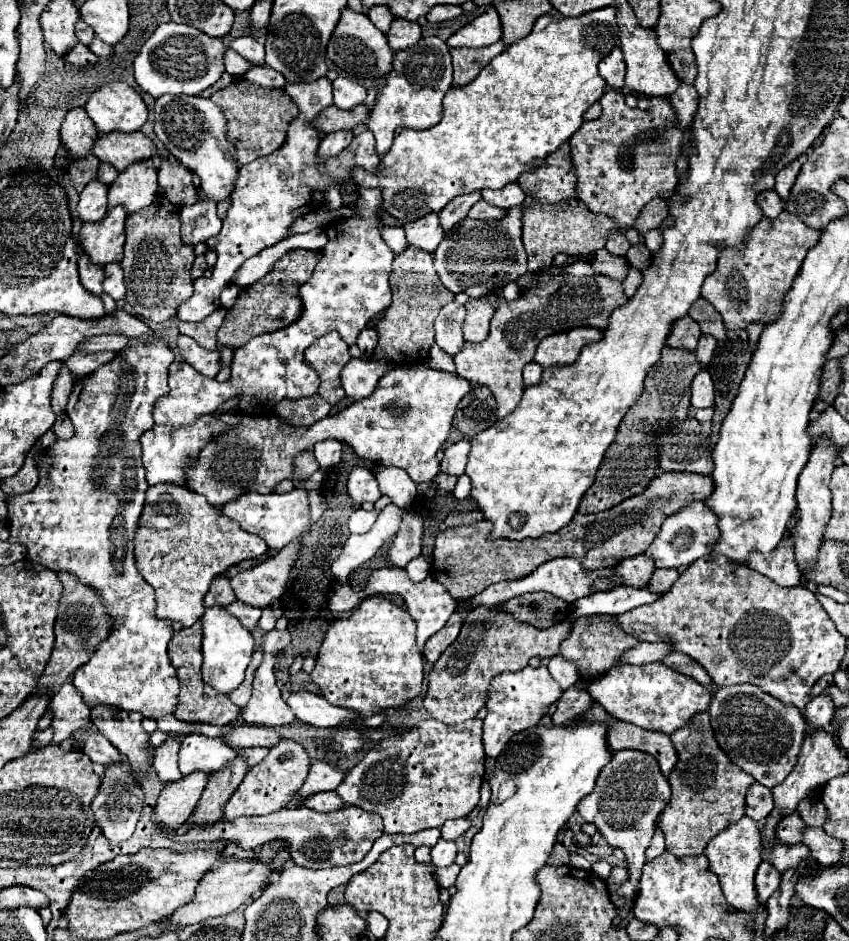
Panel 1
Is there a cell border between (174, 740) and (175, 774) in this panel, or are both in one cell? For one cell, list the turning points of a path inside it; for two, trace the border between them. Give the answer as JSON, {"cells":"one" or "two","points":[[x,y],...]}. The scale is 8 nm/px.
{"cells":"one","points":[[174,773]]}

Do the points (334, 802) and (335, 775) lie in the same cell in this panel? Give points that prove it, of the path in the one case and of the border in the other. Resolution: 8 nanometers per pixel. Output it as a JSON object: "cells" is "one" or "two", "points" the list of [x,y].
{"cells":"two","points":[[302,806],[302,802],[305,799],[308,799],[308,796],[316,795],[317,793],[322,793],[325,791],[335,791]]}

